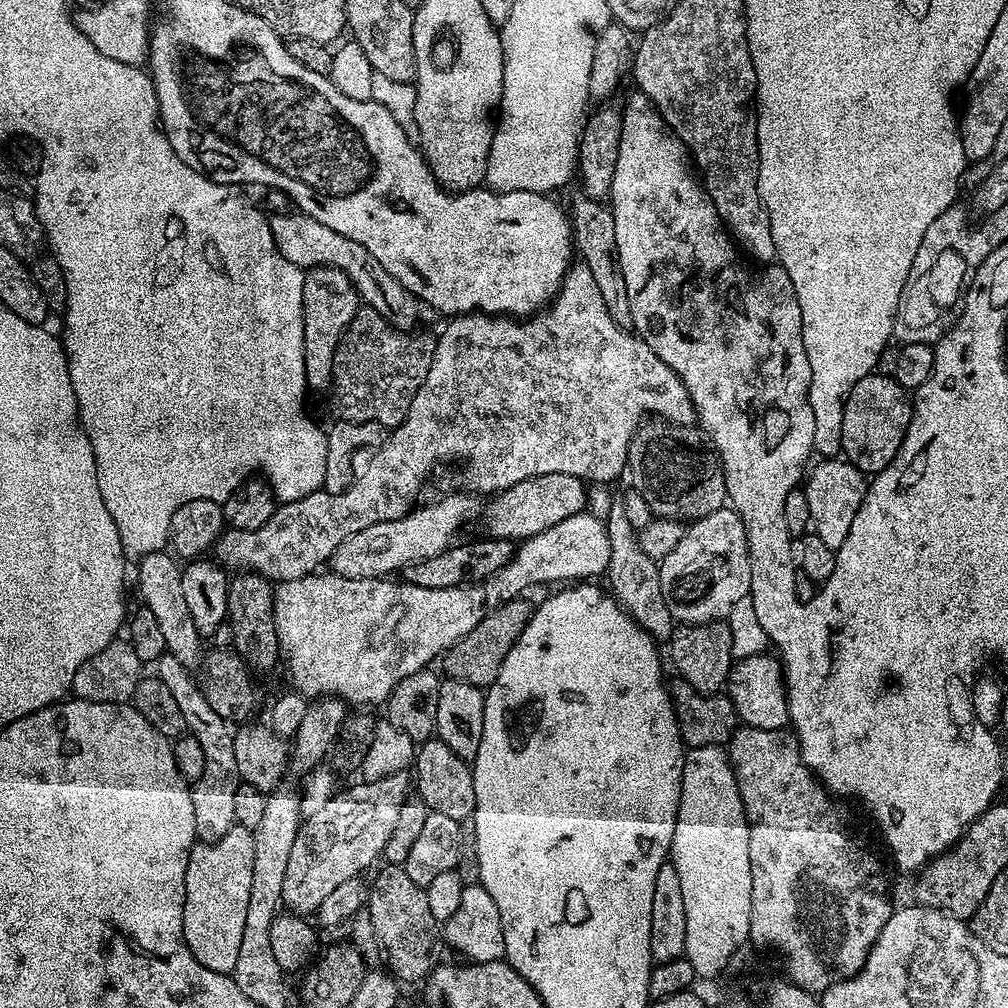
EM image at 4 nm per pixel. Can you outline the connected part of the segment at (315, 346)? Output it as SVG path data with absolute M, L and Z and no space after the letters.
M313 268L304 277L302 286L302 342L308 387L314 393L327 393L332 386L336 351L344 331L362 306L360 295L350 278L337 268Z

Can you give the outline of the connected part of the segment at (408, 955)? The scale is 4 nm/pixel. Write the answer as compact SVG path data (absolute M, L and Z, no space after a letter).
M384 866L381 869L367 889L366 916L371 921L375 943L380 952L384 951L387 971L397 981L423 982L441 963L440 951L446 948L441 921L434 918L424 889L410 879L403 866Z

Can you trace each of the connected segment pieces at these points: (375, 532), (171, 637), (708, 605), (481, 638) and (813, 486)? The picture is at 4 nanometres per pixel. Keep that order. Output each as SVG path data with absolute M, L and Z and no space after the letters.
M448 492L429 504L421 503L413 507L402 518L378 522L374 526L366 526L366 530L358 530L354 538L346 538L346 542L334 550L330 561L331 571L342 578L388 578L408 564L442 554L442 550L452 547L457 539L456 531L463 524L470 523L475 516L477 519L477 497L464 492Z
M161 550L139 557L136 568L136 584L140 587L143 607L154 613L157 622L166 637L167 655L178 658L182 666L190 670L201 663L202 637L194 630L194 622L190 622L190 610L186 606L186 597L182 591L182 564L175 555Z
M725 506L714 510L714 514L706 514L701 520L691 521L687 525L682 542L678 542L678 546L674 546L674 550L670 550L670 554L666 554L664 560L659 561L660 565L660 585L662 586L662 598L666 598L666 610L670 610L673 621L680 624L709 624L715 620L727 621L728 615L734 610L742 598L746 598L750 590L750 554L748 553L748 543L746 542L746 530L742 526L742 518L738 518L738 514L731 506Z
M516 597L497 608L489 609L482 622L466 638L459 640L449 652L444 653L442 665L448 671L445 673L451 679L470 682L482 690L487 689L489 684L495 684L506 654L510 654L514 642L521 636L532 617L534 606L527 600L525 597Z
M824 458L819 462L821 464L816 469L813 467L807 473L806 483L803 485L806 502L810 502L810 528L818 538L826 542L826 545L837 549L842 546L842 542L846 542L846 534L850 534L854 514L858 514L864 496L868 493L869 481L865 473L859 472L853 464L843 458Z

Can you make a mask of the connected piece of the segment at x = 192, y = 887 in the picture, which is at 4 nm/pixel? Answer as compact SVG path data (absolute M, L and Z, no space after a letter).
M235 823L222 838L193 845L186 868L183 937L194 958L208 970L229 975L238 960L253 876L254 836L251 828Z

